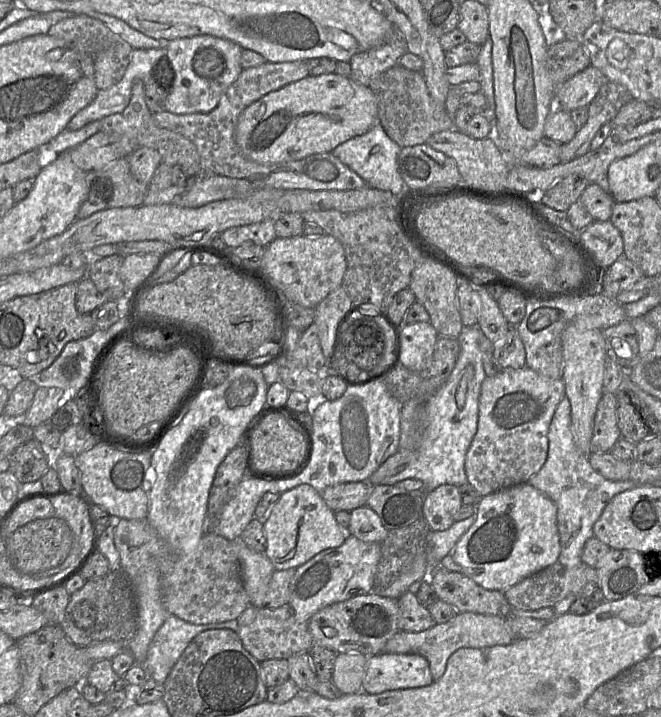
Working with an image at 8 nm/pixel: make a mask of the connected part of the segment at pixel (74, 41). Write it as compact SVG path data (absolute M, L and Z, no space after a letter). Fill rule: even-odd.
M85 14L74 15L58 21L50 26L48 34L66 41L70 47L92 61L98 90L107 89L121 80L133 50L120 35L110 30L107 25Z

